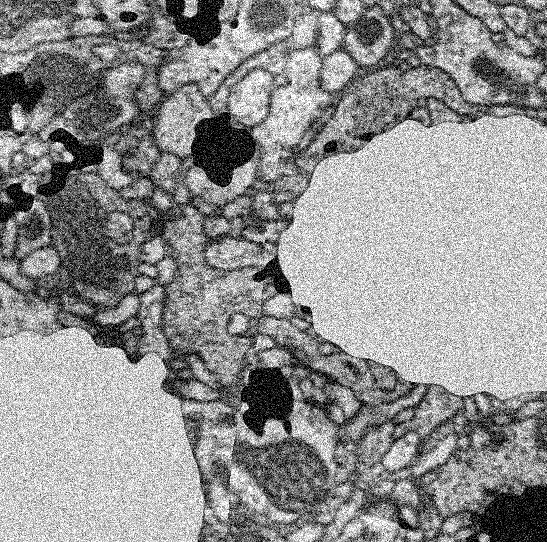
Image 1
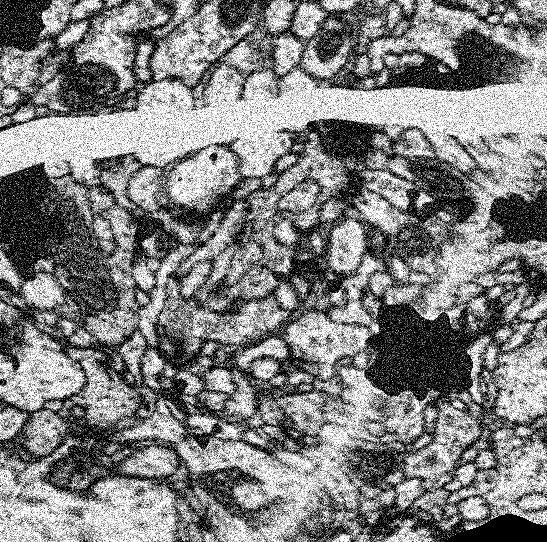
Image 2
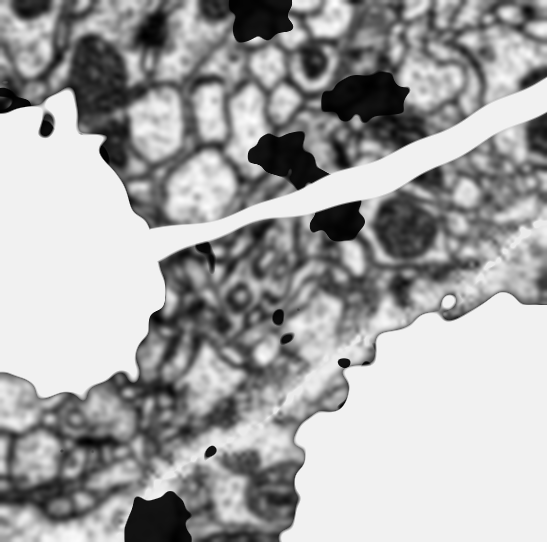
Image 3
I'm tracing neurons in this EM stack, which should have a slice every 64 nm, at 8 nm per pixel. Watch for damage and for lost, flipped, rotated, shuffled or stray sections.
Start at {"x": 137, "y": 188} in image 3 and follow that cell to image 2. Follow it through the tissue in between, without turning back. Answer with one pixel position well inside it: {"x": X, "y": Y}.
{"x": 143, "y": 190}

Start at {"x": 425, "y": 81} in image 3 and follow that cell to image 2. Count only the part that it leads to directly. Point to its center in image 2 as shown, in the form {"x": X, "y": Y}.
{"x": 448, "y": 150}

